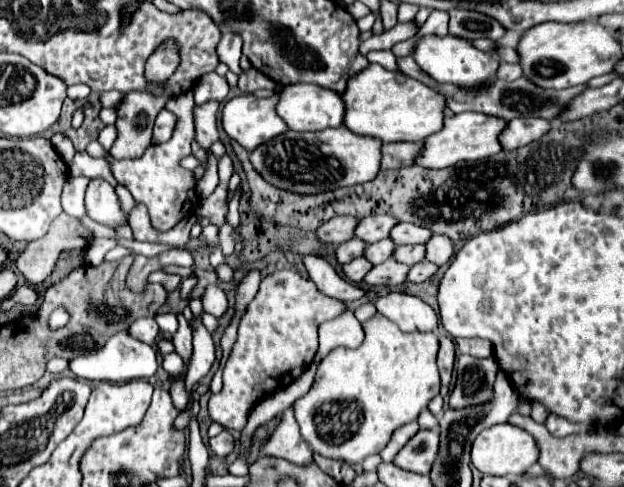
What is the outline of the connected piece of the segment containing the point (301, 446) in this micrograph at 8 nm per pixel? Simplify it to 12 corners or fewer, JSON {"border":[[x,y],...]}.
{"border":[[293,408],[261,454],[309,466],[313,452],[299,434]]}

